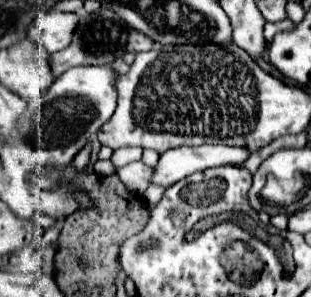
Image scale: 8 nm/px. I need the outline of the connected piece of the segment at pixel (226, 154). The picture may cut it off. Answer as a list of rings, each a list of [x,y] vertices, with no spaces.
[[[199,145],[199,147],[177,147],[165,151],[155,165],[153,183],[171,187],[173,183],[209,167],[219,165],[237,165],[249,157],[249,151],[243,147],[227,145]]]

